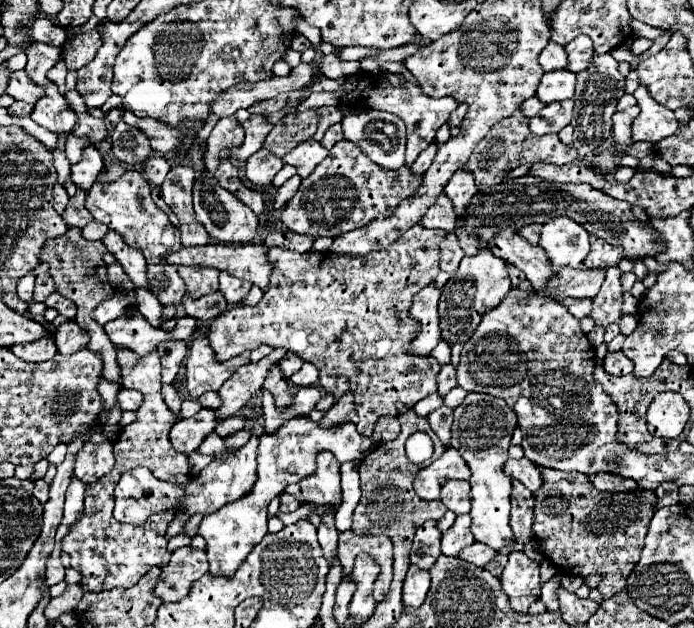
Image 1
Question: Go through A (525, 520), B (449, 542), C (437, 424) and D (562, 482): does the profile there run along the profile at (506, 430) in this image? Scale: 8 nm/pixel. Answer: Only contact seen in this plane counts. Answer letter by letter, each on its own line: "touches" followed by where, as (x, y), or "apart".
A: touches (510, 511)
B: touches (470, 528)
C: touches (451, 427)
D: apart

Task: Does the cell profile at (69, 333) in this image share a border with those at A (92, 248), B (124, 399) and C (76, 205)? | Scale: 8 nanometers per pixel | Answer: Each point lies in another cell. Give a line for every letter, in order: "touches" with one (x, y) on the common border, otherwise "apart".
A: touches (84, 329)
B: apart
C: apart

